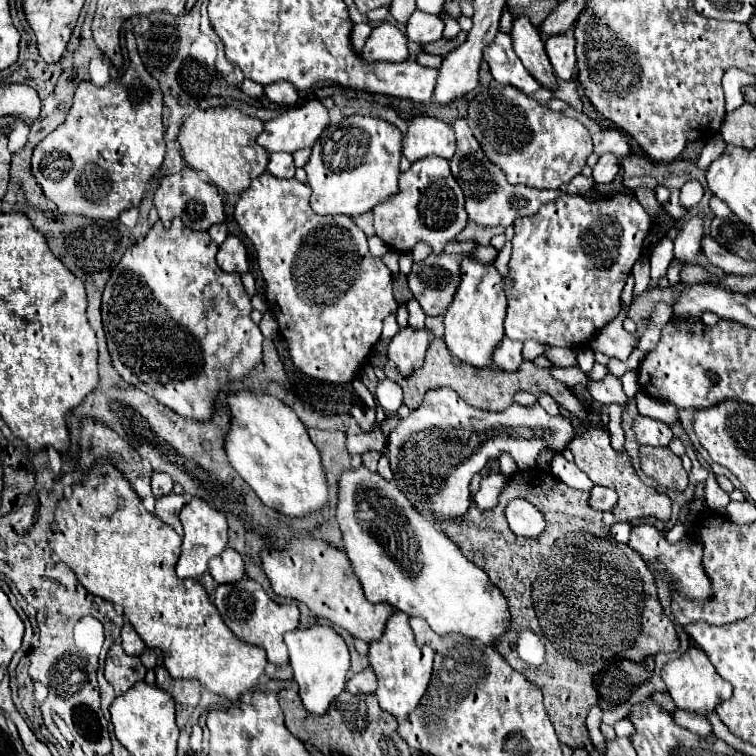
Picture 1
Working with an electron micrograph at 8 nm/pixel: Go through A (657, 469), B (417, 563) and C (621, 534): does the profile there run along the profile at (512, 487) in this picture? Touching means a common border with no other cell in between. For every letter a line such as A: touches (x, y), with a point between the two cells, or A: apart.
A: apart
B: touches (484, 572)
C: touches (614, 538)

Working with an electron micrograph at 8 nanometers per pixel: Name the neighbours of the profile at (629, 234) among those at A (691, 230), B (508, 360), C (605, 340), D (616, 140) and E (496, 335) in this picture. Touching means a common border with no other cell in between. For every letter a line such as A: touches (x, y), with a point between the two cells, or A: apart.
A: apart
B: touches (513, 339)
C: touches (603, 326)
D: apart
E: touches (506, 307)

